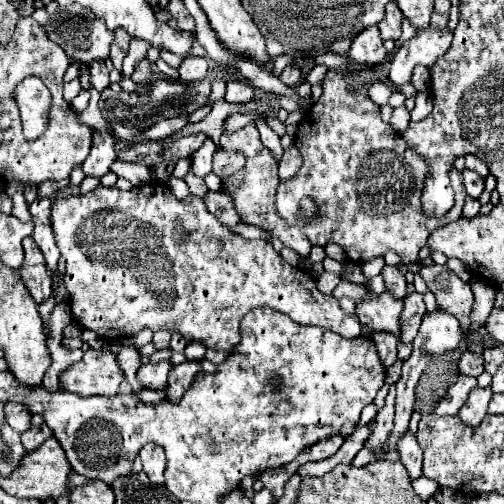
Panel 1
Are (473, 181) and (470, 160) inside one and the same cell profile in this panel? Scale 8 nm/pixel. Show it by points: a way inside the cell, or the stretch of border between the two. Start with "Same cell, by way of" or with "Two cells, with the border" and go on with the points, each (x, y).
Two cells, with the border (465, 169), (475, 170), (484, 179)

